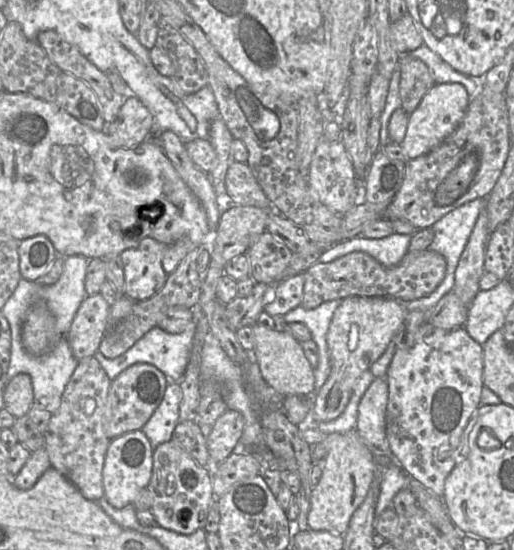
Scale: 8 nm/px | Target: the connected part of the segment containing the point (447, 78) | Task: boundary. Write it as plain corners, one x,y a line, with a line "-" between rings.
422,45
410,52
410,55
420,59
427,65
435,84
462,84
467,90
470,98
478,92
479,87
474,80
453,69
449,64
444,62
438,54
434,53
426,45

